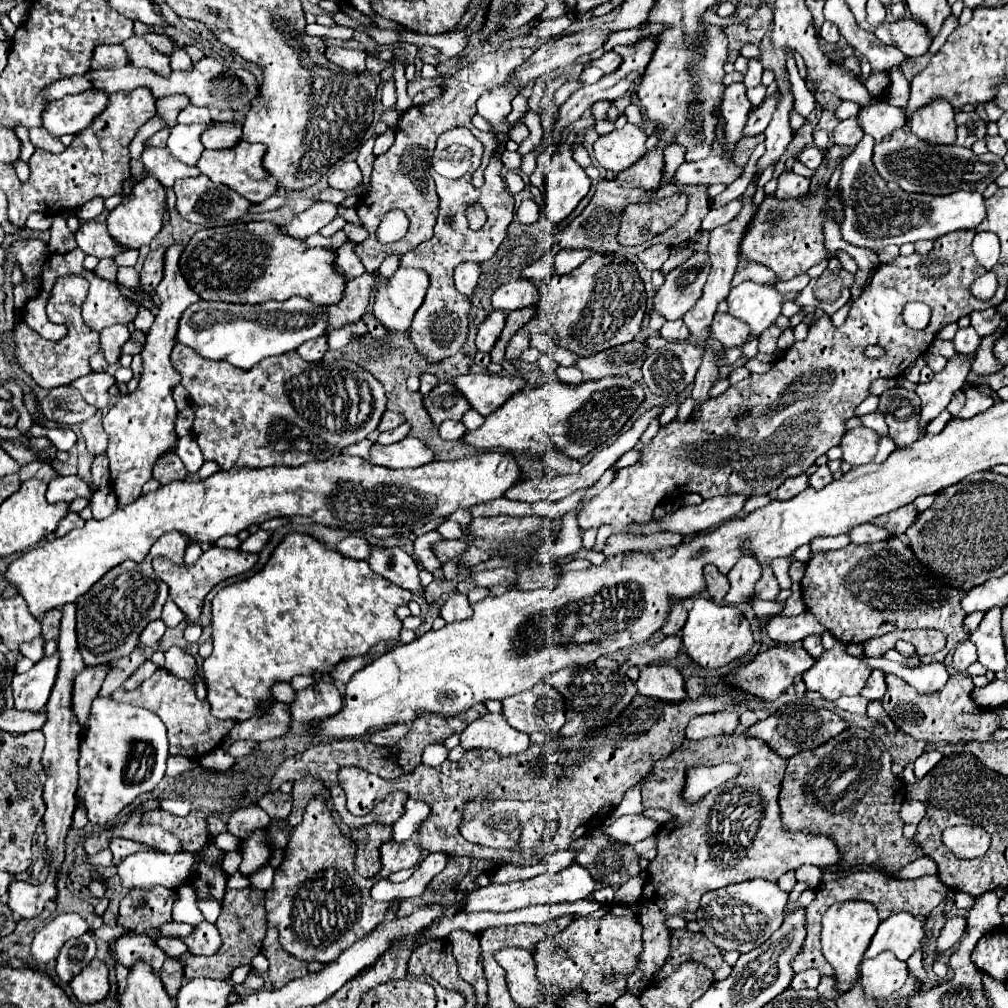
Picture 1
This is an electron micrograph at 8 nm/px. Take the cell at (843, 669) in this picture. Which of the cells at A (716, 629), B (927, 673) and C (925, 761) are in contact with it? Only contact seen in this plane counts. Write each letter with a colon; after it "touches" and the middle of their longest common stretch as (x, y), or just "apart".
A: apart
B: touches (866, 663)
C: apart

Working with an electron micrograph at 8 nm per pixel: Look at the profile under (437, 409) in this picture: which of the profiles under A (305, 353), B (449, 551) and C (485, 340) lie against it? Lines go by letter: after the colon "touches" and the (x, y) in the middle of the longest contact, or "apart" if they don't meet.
A: apart
B: apart
C: apart

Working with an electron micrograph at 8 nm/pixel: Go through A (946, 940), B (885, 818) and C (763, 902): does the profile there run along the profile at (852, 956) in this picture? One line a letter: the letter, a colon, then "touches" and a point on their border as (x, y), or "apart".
A: apart
B: apart
C: apart

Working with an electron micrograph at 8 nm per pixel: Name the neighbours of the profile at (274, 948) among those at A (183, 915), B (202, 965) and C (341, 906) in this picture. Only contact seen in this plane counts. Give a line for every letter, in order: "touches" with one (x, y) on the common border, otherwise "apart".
A: apart
B: touches (263, 939)
C: touches (285, 949)

